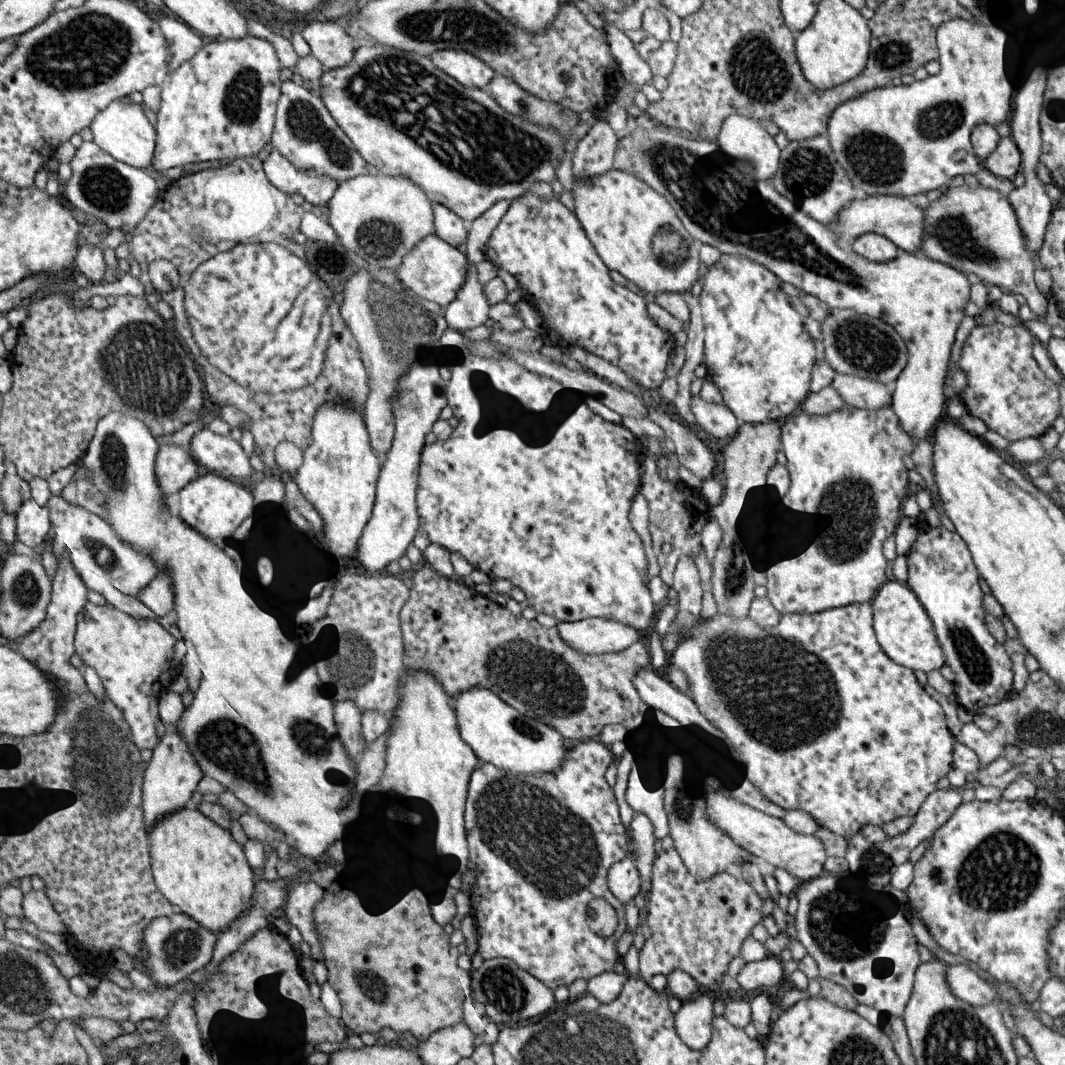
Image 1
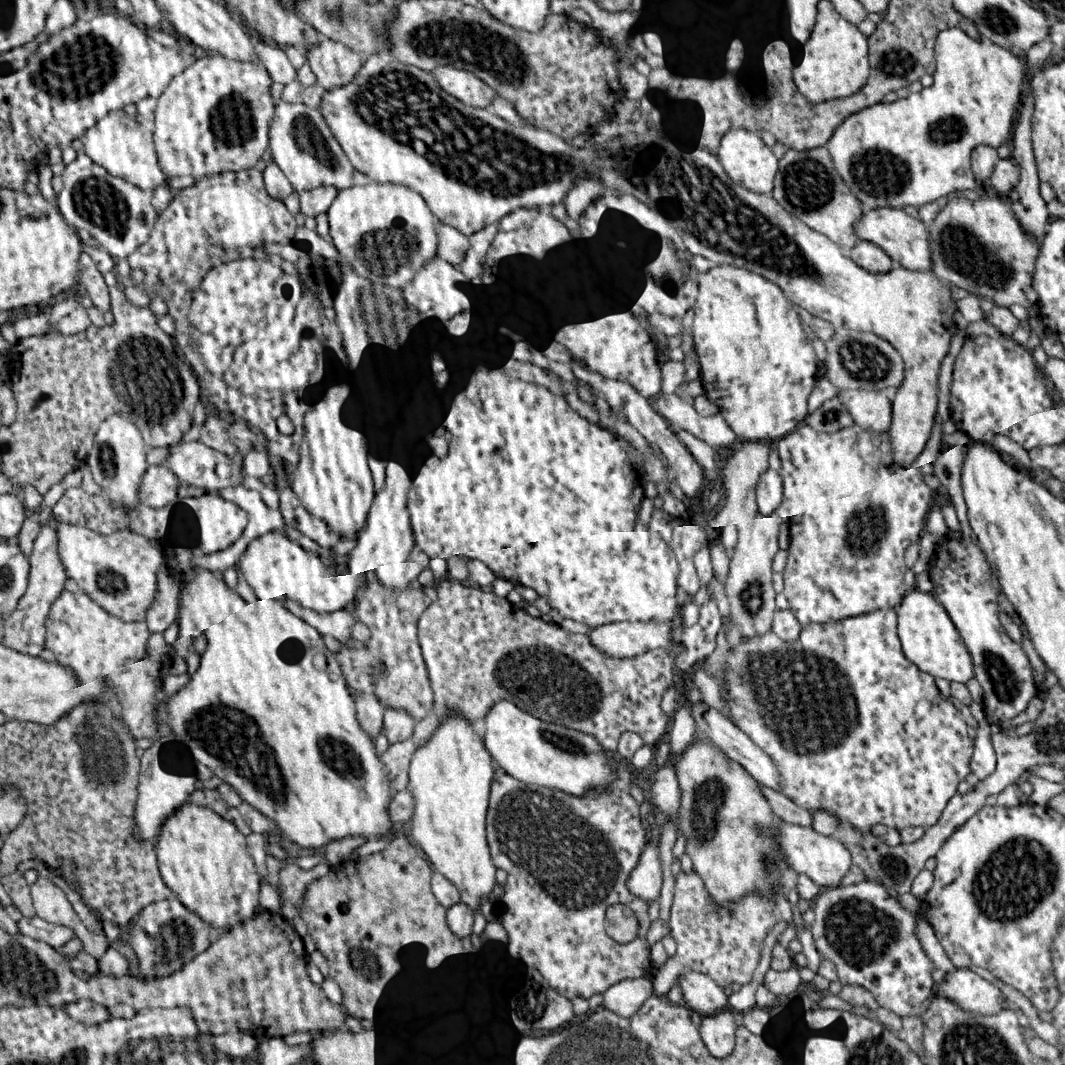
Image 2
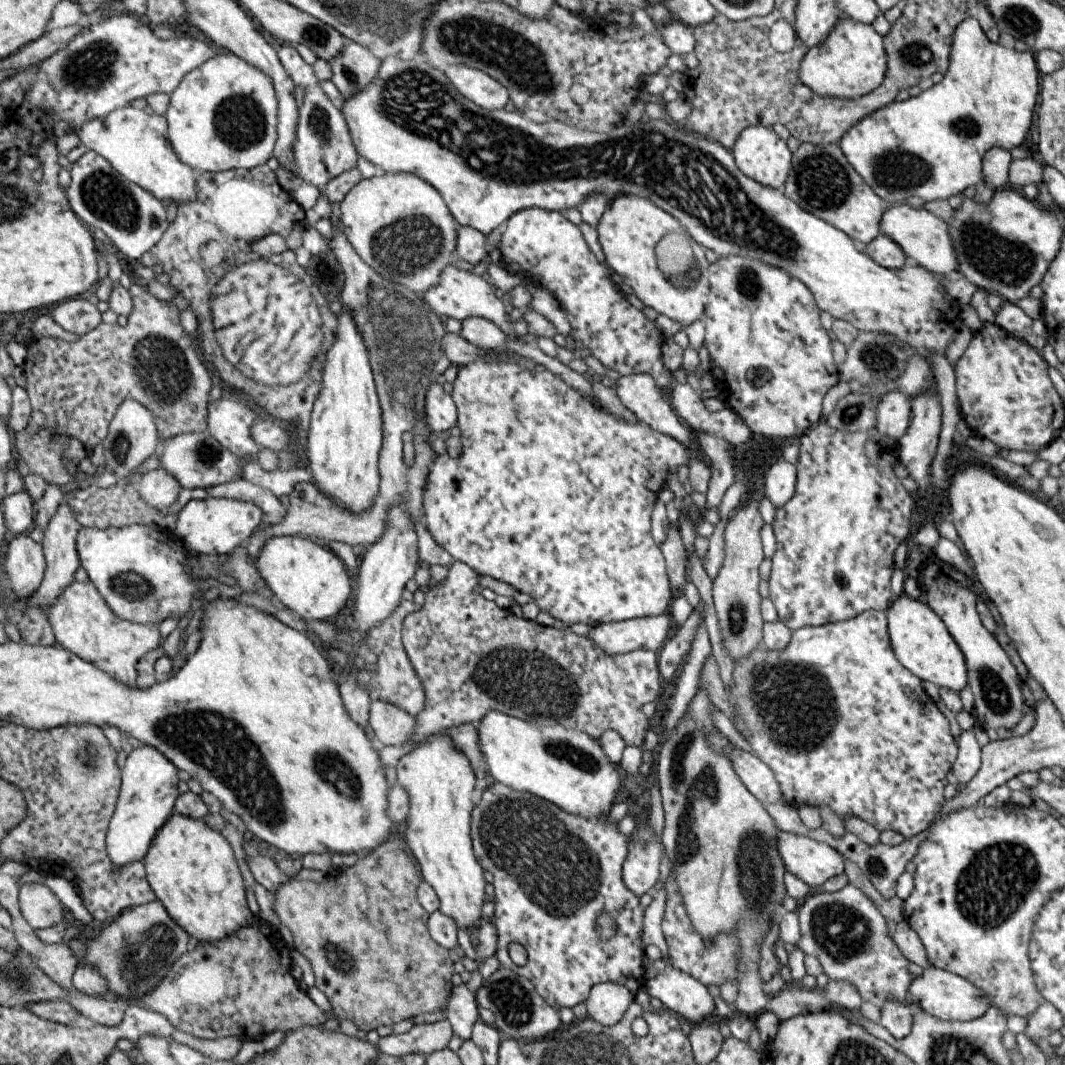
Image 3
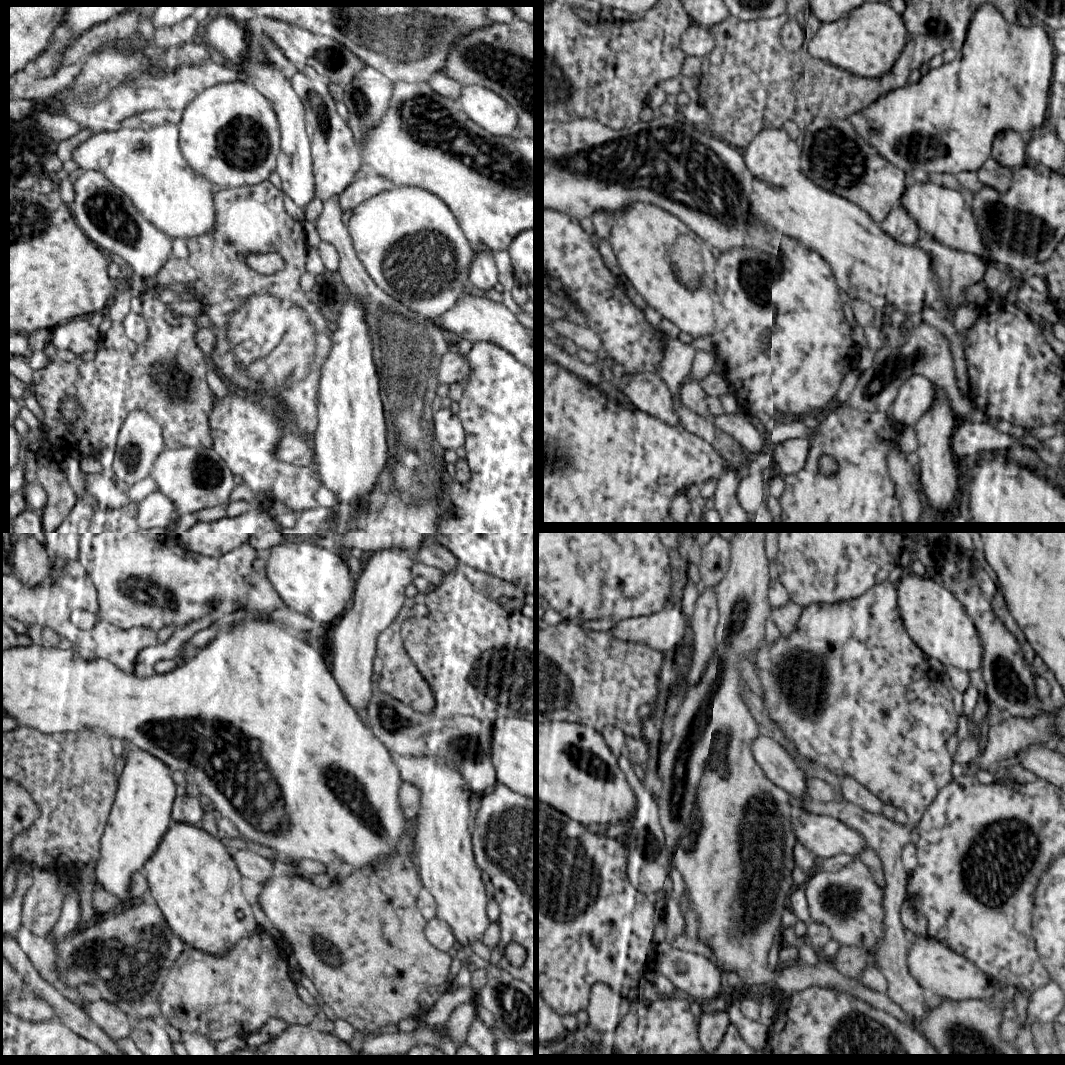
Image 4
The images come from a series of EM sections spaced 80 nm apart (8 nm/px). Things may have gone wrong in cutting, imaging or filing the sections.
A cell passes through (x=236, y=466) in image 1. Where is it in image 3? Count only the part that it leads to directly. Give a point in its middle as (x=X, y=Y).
(x=197, y=460)

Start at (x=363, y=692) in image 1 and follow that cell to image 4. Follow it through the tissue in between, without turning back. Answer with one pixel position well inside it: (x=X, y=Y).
(x=400, y=679)

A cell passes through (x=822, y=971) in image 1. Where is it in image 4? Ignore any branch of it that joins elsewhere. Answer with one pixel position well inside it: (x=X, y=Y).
(x=850, y=904)

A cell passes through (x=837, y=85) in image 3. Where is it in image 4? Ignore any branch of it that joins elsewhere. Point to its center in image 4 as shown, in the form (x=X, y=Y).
(x=867, y=43)

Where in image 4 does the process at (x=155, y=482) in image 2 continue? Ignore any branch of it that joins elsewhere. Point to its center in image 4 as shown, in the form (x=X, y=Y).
(x=157, y=511)

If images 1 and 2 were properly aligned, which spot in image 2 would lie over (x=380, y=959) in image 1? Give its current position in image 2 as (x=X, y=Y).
(x=384, y=945)

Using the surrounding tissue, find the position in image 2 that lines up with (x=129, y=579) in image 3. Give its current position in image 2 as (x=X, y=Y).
(x=116, y=582)

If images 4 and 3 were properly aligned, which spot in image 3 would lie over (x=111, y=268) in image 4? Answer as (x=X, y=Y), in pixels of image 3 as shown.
(x=103, y=249)

